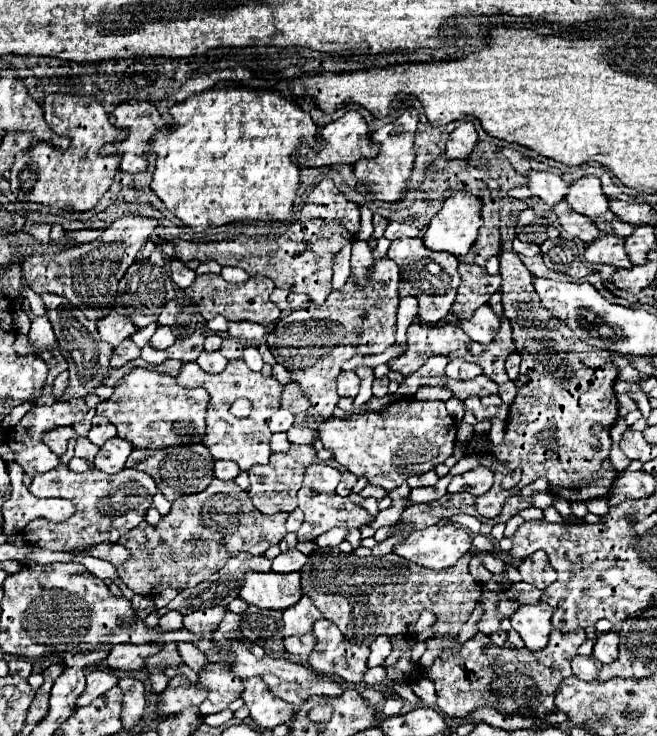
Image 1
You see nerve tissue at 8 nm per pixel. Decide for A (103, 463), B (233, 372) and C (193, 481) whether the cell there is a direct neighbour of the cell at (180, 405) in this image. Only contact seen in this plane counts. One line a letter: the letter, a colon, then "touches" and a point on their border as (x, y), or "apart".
A: touches (125, 439)
B: touches (206, 405)
C: touches (167, 446)

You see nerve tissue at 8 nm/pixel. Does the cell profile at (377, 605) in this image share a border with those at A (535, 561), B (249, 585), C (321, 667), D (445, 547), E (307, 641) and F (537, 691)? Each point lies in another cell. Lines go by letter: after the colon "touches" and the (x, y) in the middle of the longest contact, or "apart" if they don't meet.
A: apart
B: touches (300, 583)
C: touches (342, 633)
D: touches (428, 567)
E: apart
F: touches (432, 661)

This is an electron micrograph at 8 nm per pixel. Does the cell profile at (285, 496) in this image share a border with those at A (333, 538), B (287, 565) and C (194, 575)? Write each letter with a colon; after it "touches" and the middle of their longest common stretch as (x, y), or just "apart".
A: apart
B: apart
C: touches (259, 510)

